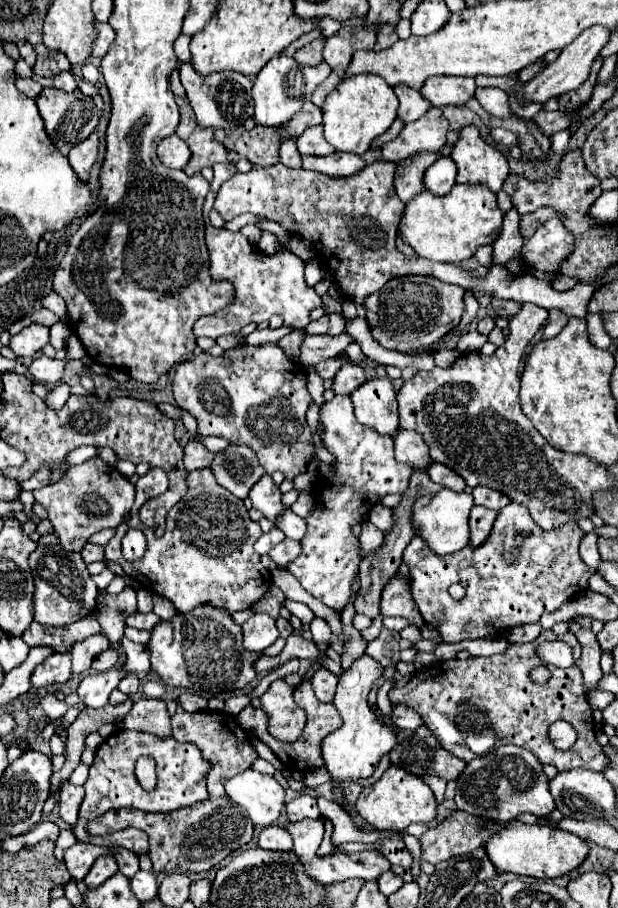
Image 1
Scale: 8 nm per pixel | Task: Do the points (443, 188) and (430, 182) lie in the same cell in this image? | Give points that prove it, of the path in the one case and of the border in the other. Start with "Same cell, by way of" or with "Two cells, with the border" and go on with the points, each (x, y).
Same cell, by way of (437, 189)

